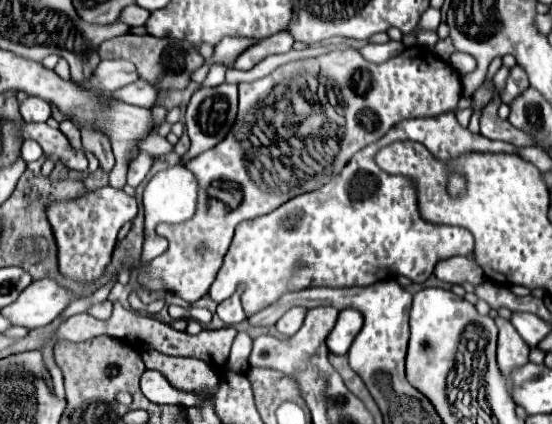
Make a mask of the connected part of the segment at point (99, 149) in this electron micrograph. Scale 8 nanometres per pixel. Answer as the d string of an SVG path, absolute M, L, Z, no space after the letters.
M81 127L81 139L83 139L83 149L91 151L99 163L101 169L105 169L107 173L113 167L113 153L111 153L111 141L107 139L107 135L103 135L101 131L95 131L93 127Z

